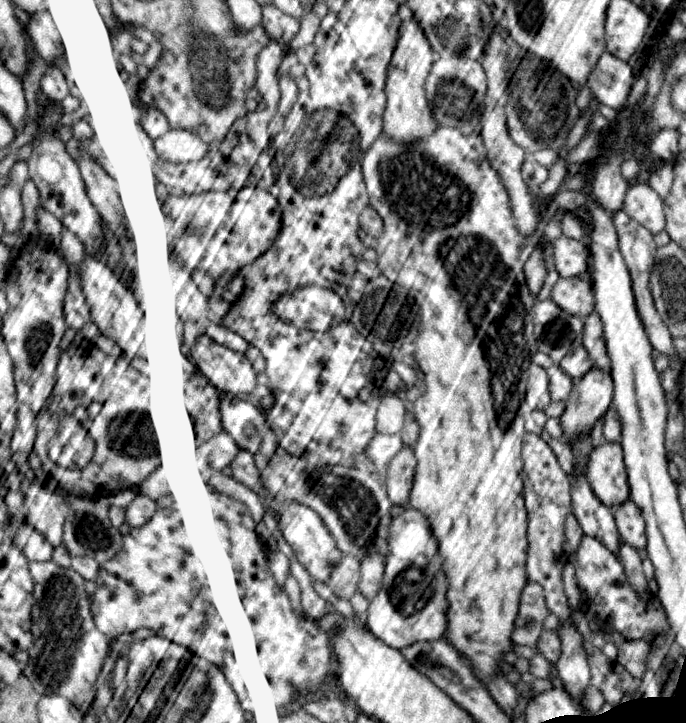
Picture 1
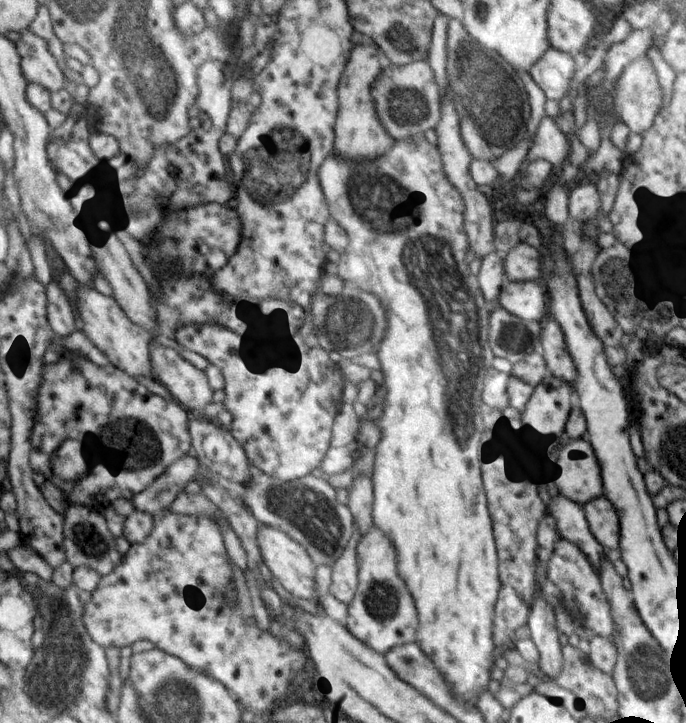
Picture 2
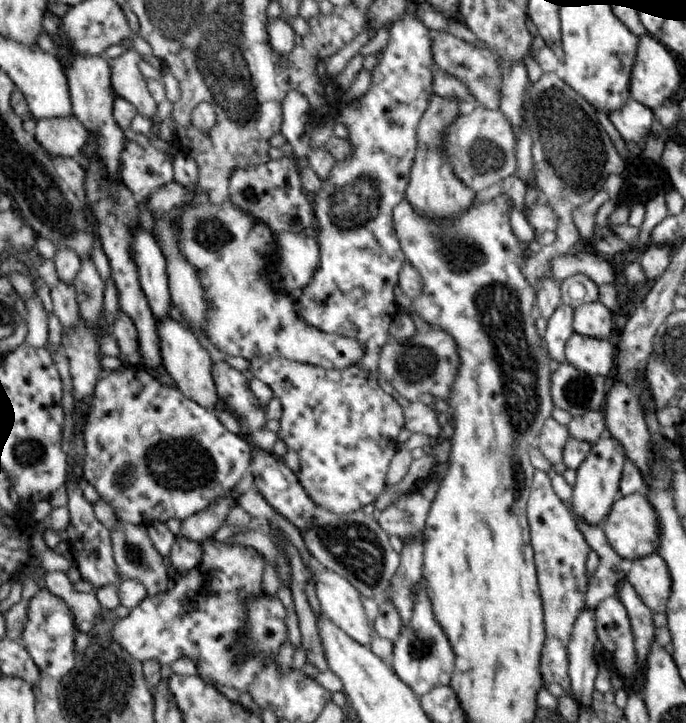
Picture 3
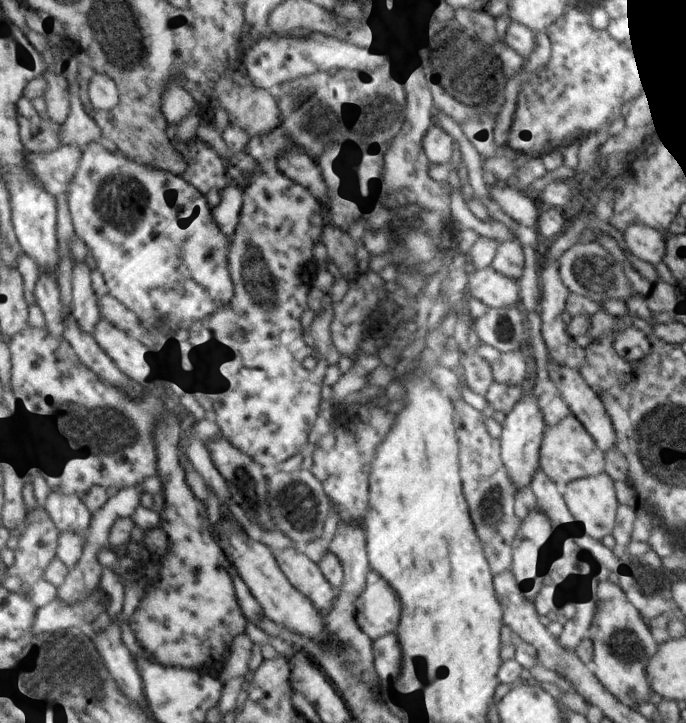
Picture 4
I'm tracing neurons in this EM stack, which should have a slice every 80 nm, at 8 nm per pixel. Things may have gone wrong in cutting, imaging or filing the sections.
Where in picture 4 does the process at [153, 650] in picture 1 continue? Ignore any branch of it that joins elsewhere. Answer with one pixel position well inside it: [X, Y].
[179, 699]

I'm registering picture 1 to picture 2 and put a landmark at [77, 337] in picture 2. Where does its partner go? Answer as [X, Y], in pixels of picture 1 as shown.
[91, 325]

